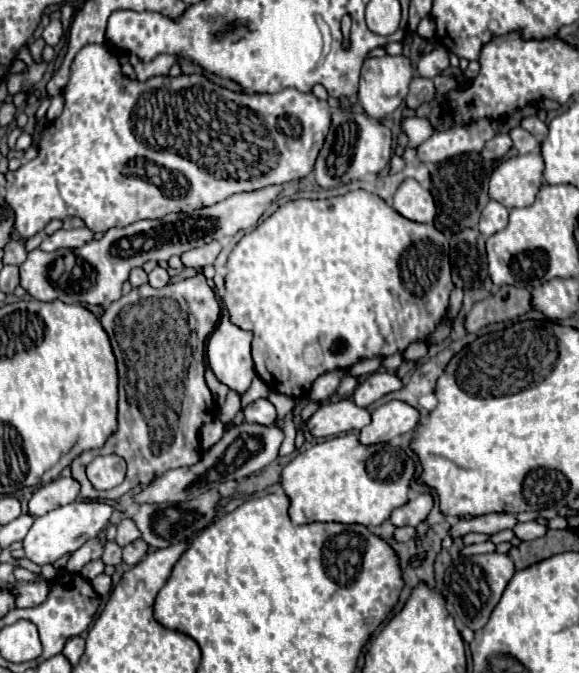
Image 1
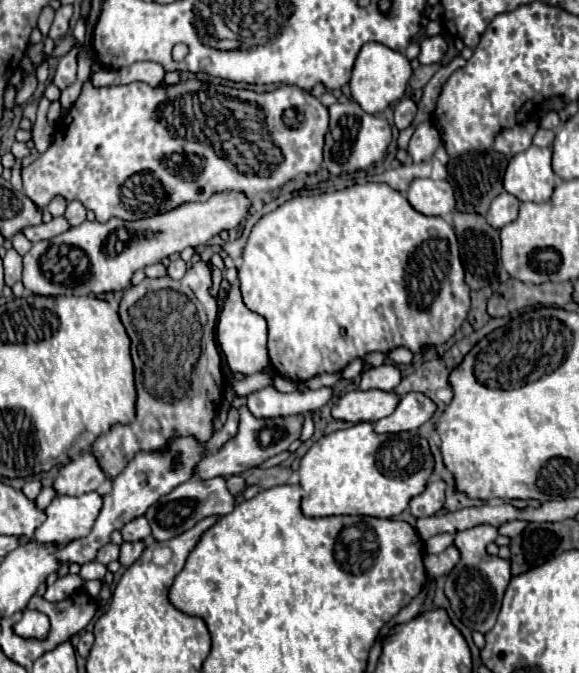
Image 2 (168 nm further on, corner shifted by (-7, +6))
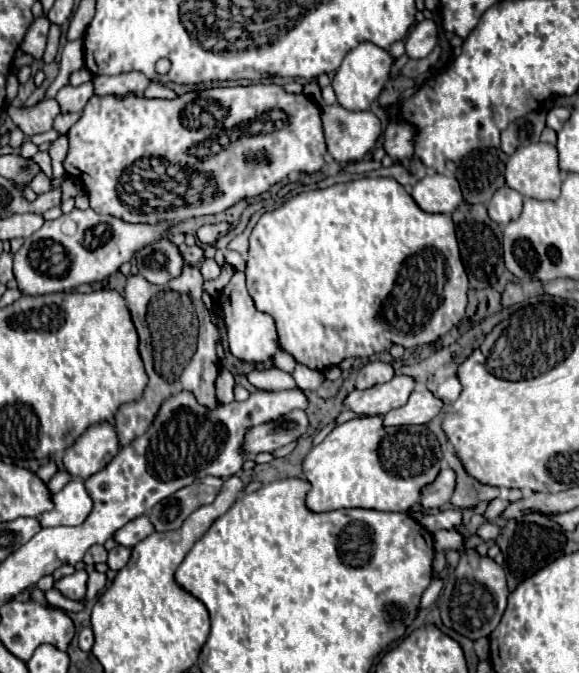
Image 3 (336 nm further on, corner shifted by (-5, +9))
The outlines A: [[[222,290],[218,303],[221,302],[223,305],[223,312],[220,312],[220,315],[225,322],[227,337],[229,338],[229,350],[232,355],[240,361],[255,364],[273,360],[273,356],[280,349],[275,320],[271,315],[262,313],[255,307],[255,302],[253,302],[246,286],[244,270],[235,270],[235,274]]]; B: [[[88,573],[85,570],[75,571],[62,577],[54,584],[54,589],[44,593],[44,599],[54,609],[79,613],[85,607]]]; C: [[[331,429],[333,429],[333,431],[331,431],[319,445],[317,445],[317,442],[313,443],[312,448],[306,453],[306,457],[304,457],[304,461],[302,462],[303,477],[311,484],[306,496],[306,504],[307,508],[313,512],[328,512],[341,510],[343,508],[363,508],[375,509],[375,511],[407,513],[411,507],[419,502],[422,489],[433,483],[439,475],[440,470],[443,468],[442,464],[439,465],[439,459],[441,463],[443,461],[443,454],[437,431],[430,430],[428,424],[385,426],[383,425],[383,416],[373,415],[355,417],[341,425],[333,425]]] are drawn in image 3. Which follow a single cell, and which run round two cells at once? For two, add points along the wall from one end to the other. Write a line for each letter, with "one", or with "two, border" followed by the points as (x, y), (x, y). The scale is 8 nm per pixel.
A: one
B: two, border (54, 589), (59, 590), (67, 598), (84, 602)
C: one

